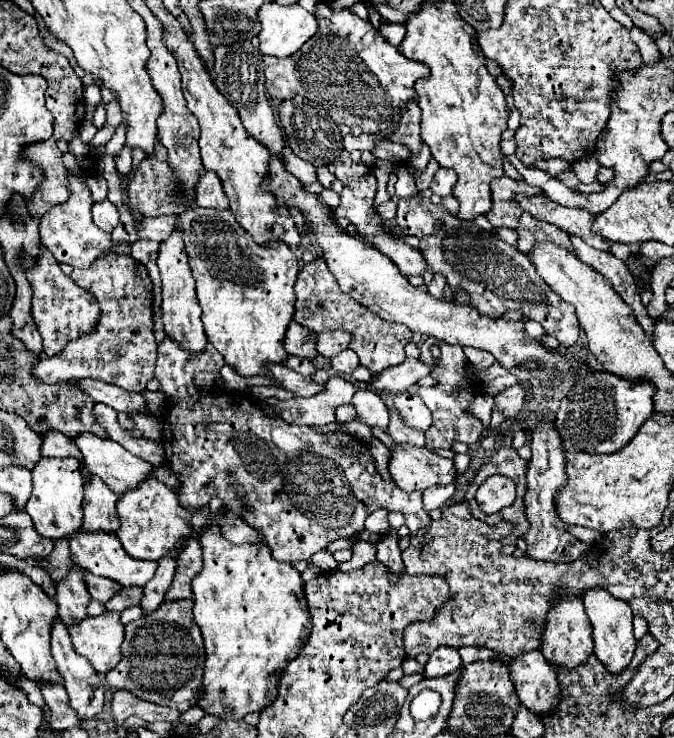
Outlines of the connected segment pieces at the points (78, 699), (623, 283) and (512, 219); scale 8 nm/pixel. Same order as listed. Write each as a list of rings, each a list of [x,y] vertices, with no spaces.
[[[56,618],[52,624],[52,656],[56,660],[58,672],[64,678],[64,686],[70,696],[70,706],[78,712],[78,716],[82,720],[96,716],[104,704],[104,678],[100,674],[96,674],[96,670],[92,670],[90,662],[84,656],[76,654],[76,650],[72,648],[68,626],[64,626],[64,622],[60,622],[60,618]]]
[[[570,238],[572,246],[574,246],[574,252],[576,256],[592,266],[594,270],[598,270],[600,274],[604,274],[604,278],[608,278],[614,286],[614,290],[622,296],[624,302],[628,302],[628,306],[632,308],[638,324],[644,328],[644,332],[648,336],[652,336],[652,330],[654,330],[654,320],[648,316],[646,308],[642,306],[640,302],[640,290],[628,270],[628,266],[616,258],[612,252],[604,252],[604,250],[596,250],[596,248],[590,248],[582,238]]]
[[[506,174],[500,178],[494,178],[490,190],[492,190],[492,210],[486,214],[486,218],[492,226],[506,226],[506,228],[516,228],[522,216],[520,204],[514,200],[514,194],[516,192],[526,192],[526,194],[542,192],[540,188],[528,186],[526,182],[516,182],[508,178]]]

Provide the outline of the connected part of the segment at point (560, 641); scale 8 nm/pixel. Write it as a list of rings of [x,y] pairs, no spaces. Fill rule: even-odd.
[[[560,594],[556,600],[552,600],[540,640],[542,640],[540,648],[542,654],[554,666],[562,664],[566,668],[576,668],[584,664],[584,660],[594,652],[594,642],[592,642],[592,626],[586,616],[582,598],[568,598],[568,594]]]

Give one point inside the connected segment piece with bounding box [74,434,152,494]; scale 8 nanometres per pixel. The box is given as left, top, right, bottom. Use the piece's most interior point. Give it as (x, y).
(121, 470)

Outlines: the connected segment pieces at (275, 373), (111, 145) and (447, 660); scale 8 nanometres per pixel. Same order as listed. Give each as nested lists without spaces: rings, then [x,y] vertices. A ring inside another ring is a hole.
[[[270,362],[270,364],[266,366],[266,374],[268,374],[270,378],[274,378],[274,380],[278,382],[278,386],[282,386],[282,388],[294,392],[296,396],[312,396],[312,394],[316,394],[316,392],[320,392],[320,390],[324,388],[324,386],[312,382],[312,378],[300,376],[298,372],[286,368],[284,364],[274,364],[274,362]]]
[[[124,124],[118,126],[116,134],[112,136],[112,140],[106,144],[106,154],[110,156],[116,156],[122,148],[124,148],[124,138],[126,138],[126,132],[124,132]]]
[[[438,646],[432,654],[428,664],[424,666],[424,676],[434,678],[434,676],[444,676],[454,670],[458,670],[462,664],[462,658],[458,654],[458,648],[452,646]]]

